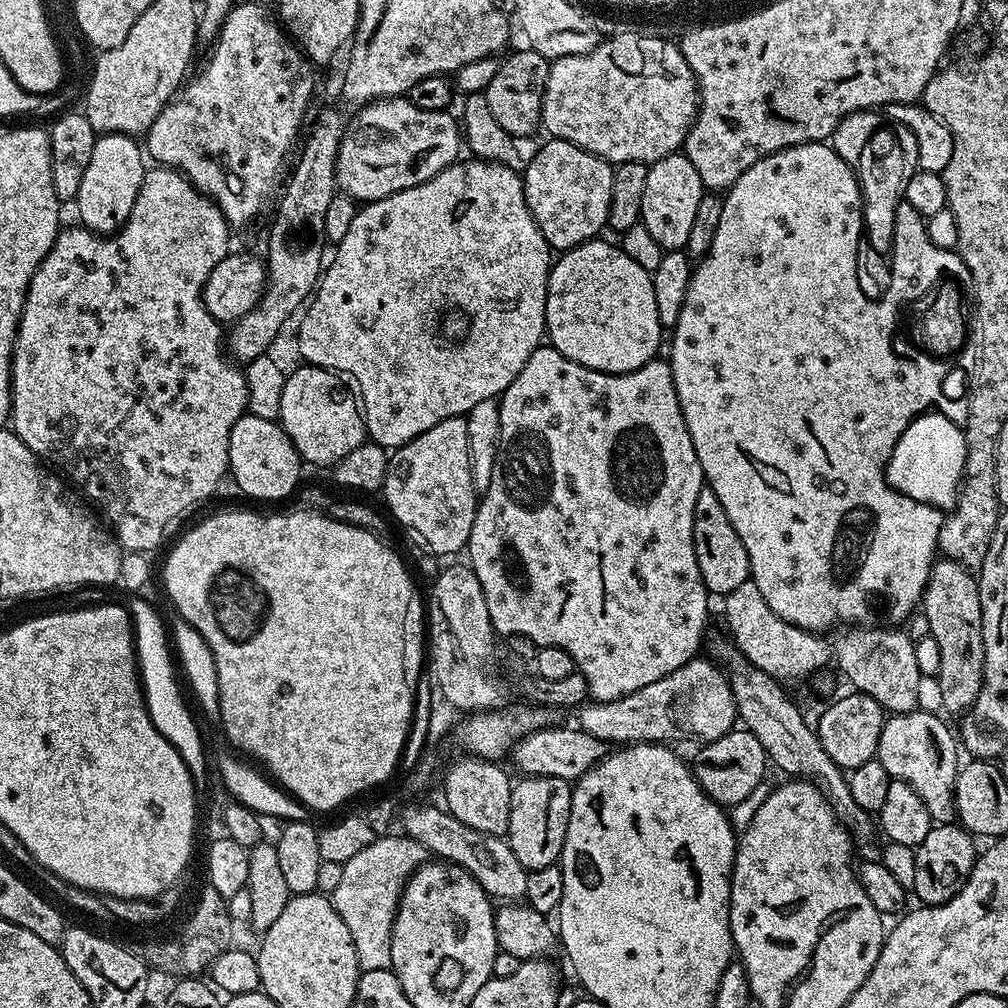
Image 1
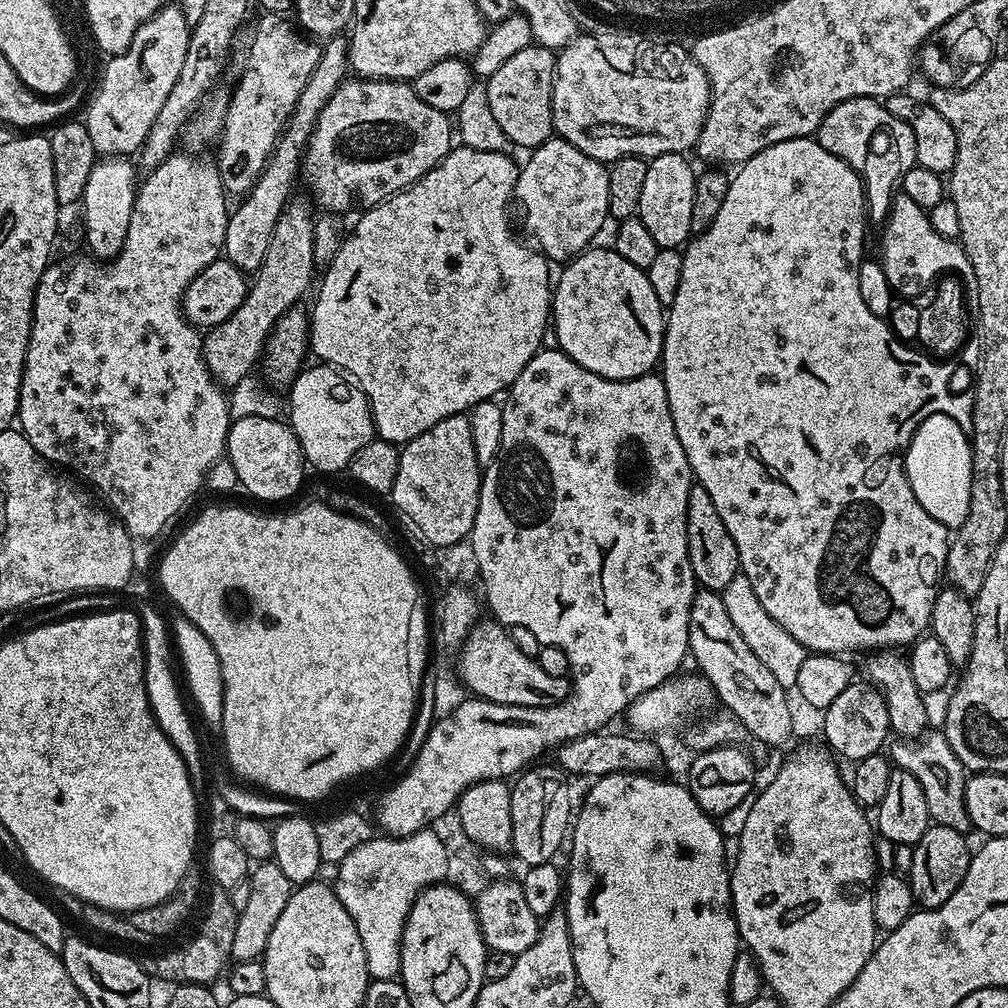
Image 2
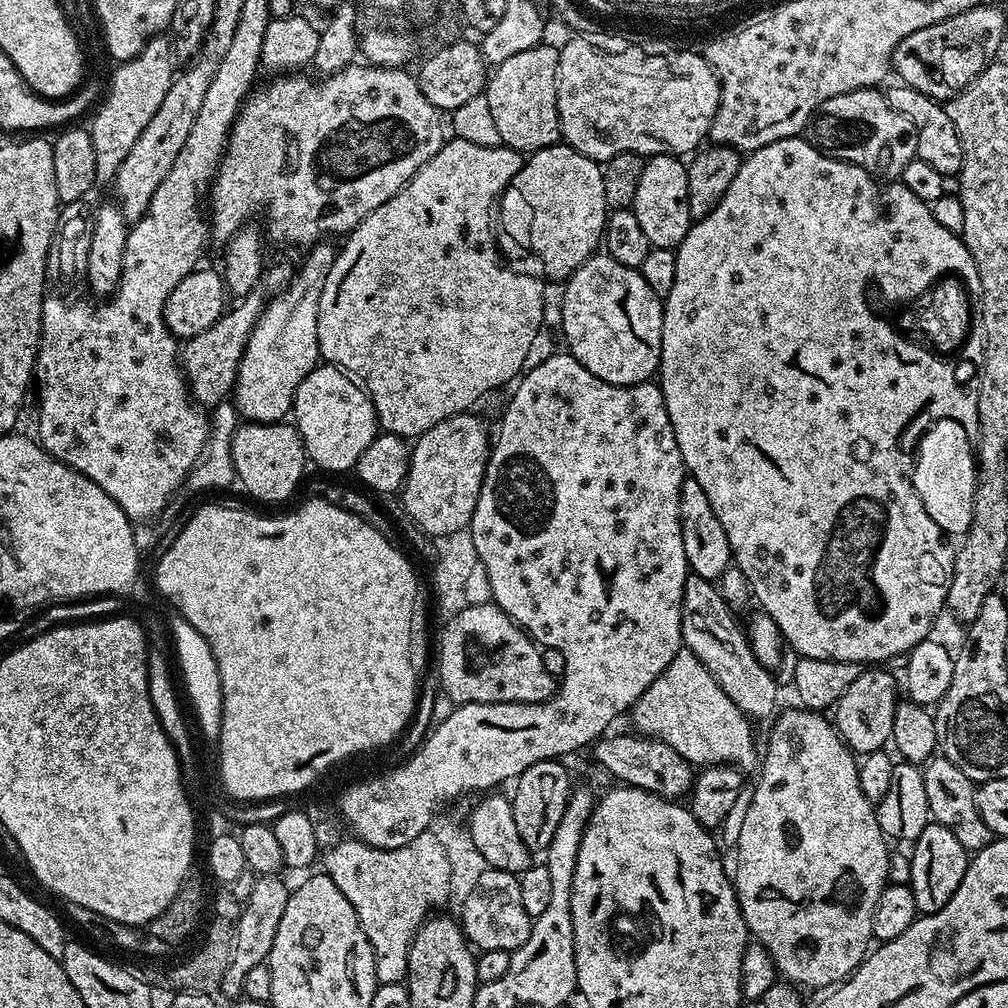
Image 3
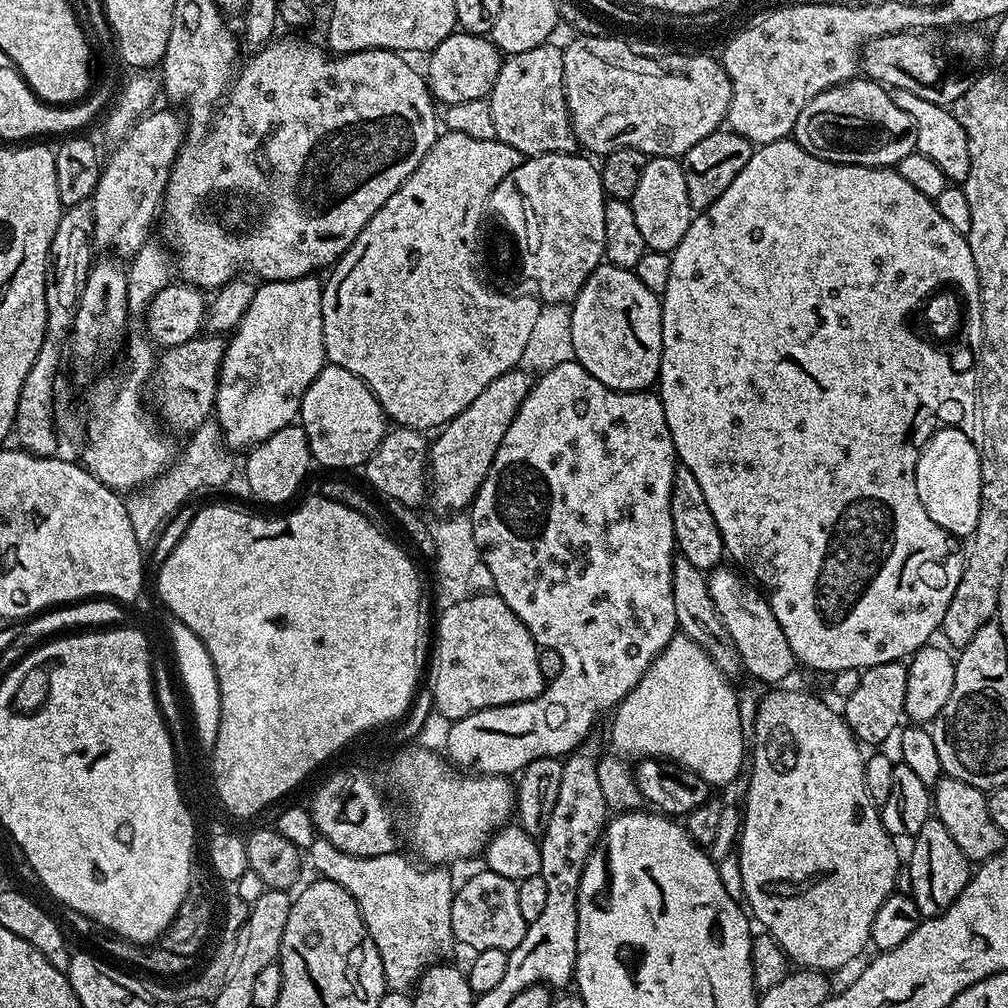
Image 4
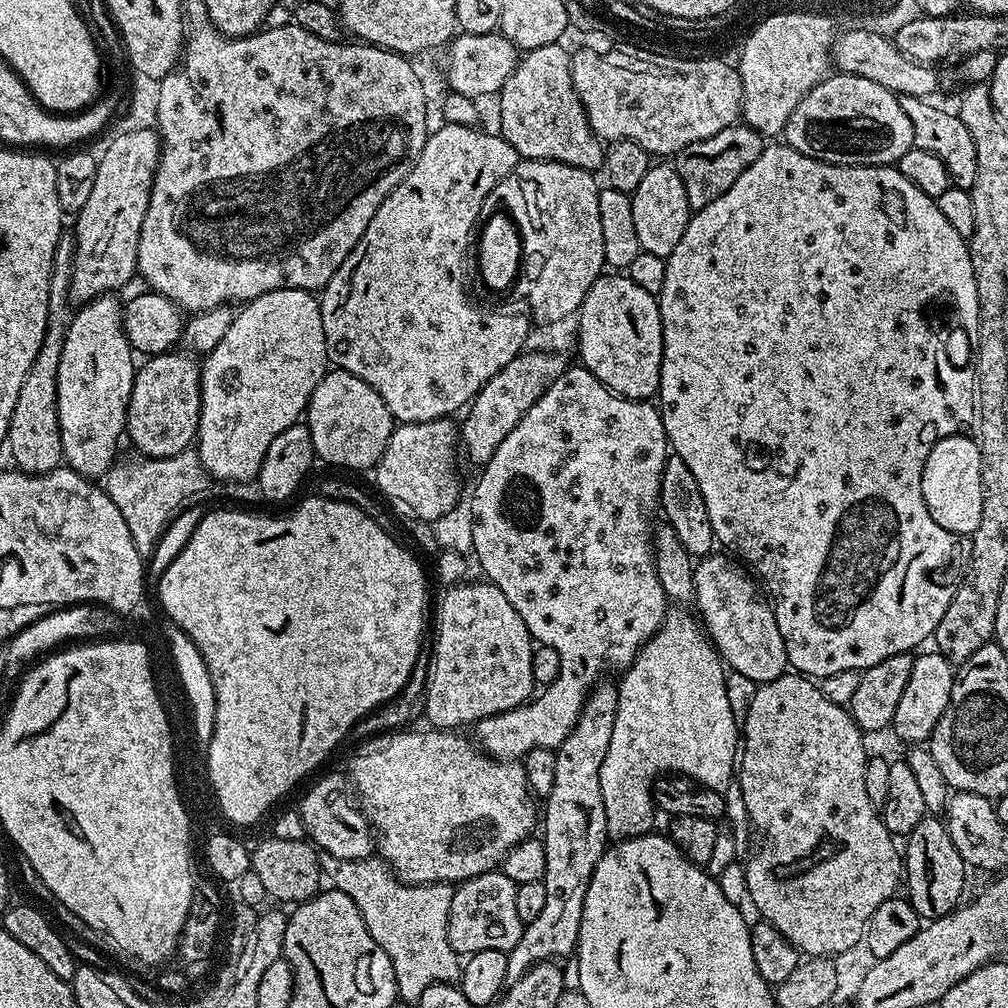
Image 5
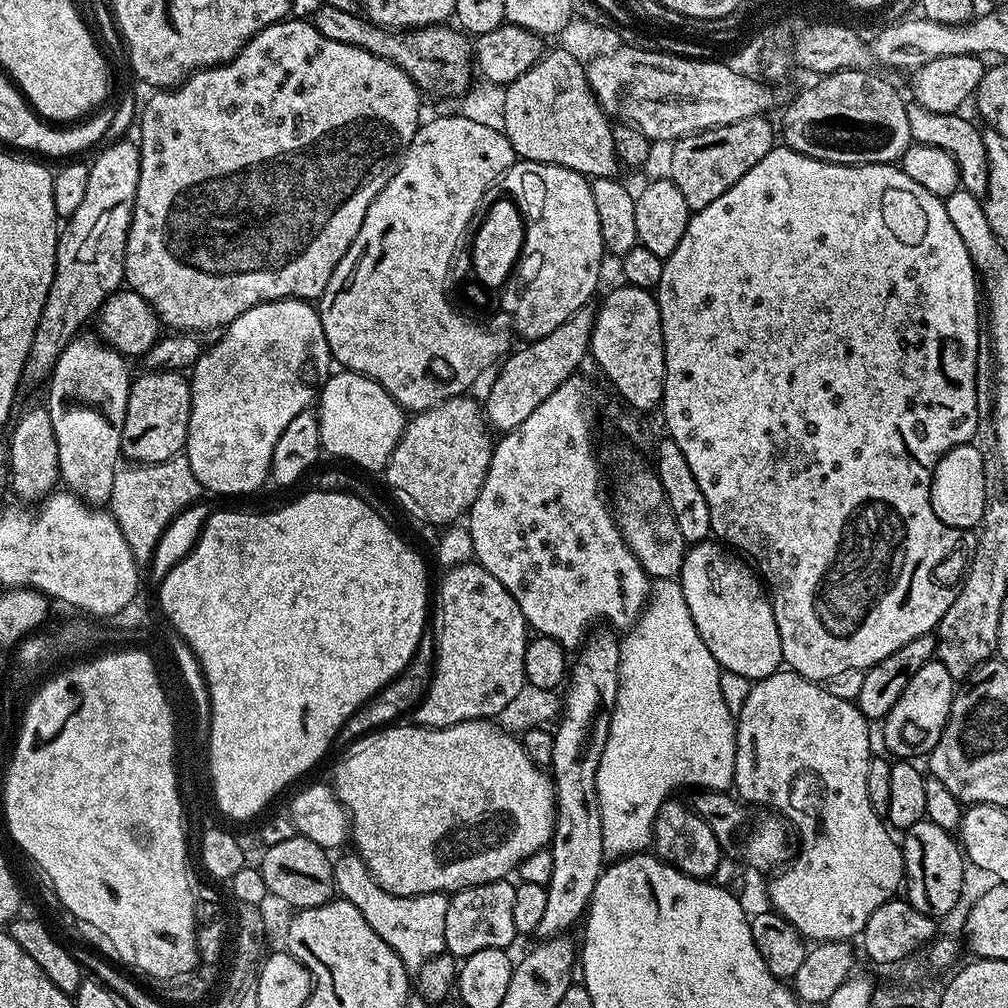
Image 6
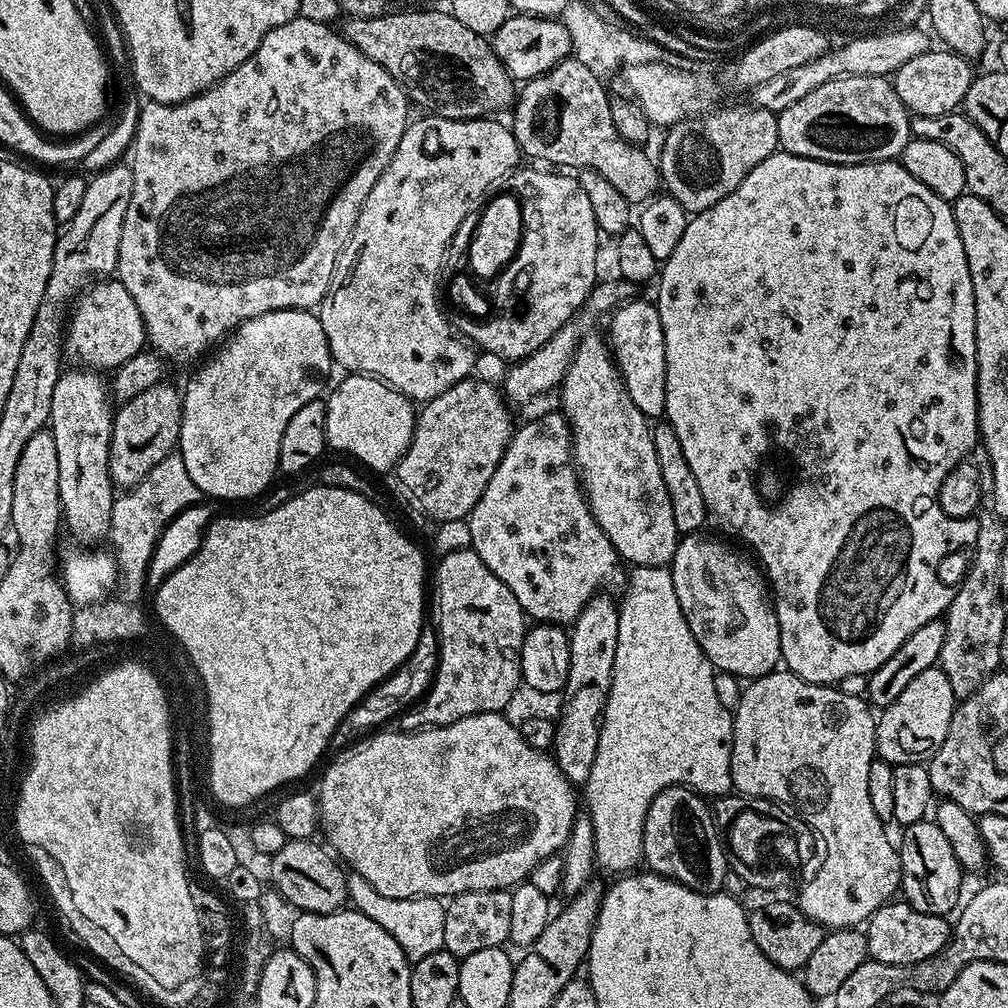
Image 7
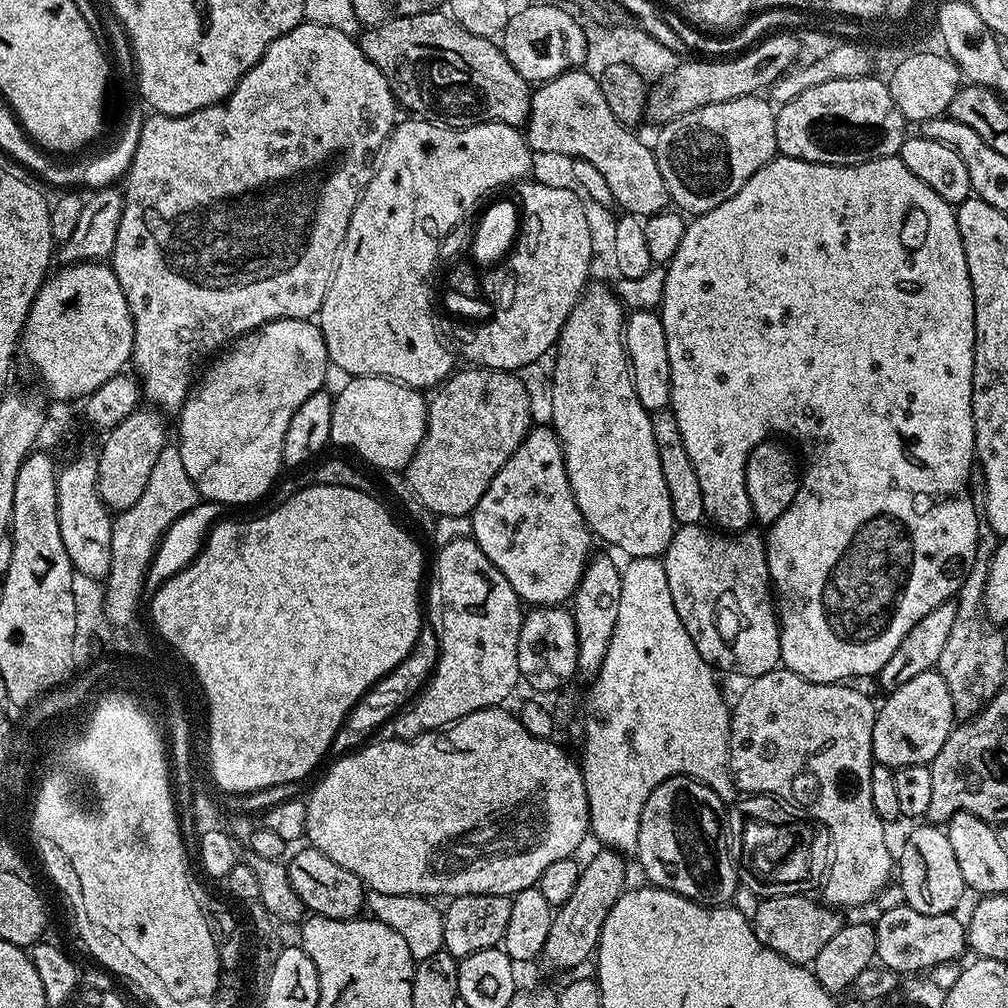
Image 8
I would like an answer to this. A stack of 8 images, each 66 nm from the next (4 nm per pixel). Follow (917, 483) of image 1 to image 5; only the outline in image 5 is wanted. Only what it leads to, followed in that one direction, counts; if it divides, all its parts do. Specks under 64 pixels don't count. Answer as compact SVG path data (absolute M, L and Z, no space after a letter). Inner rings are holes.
M950 435L931 448L923 468L922 492L931 518L947 532L970 536L978 528L982 518L981 455L973 437Z

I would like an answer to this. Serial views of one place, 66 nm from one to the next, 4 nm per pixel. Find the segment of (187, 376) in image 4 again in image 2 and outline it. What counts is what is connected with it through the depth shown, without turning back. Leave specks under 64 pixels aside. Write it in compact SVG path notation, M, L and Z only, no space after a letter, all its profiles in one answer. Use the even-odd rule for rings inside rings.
M297 195L290 199L281 211L277 225L274 226L273 237L270 238L270 246L266 249L265 261L251 277L242 306L238 306L238 310L234 310L226 322L207 329L203 337L206 366L212 379L225 389L231 390L253 371L255 364L257 367L276 323L291 308L301 303L299 300L308 287L309 290L313 287L312 275L318 271L314 258L314 226L317 217L312 216L313 201L307 195L304 196Z

